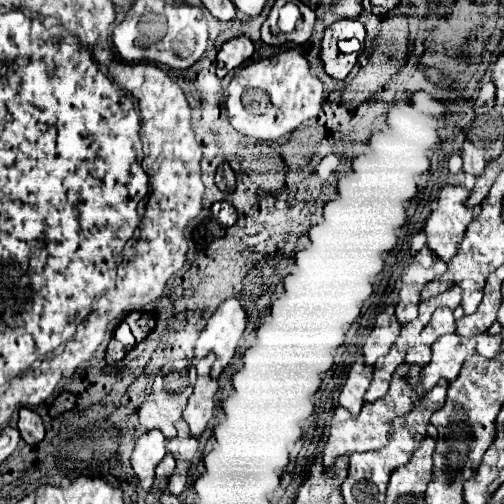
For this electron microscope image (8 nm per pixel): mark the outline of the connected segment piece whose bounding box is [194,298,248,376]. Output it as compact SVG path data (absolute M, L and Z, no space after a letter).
M238 298L224 300L216 312L210 316L206 328L200 332L200 338L194 348L196 358L204 358L208 352L216 354L212 374L218 376L234 358L234 348L246 328L246 310Z

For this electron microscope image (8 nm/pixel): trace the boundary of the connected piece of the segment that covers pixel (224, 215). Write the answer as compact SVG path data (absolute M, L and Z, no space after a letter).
M221 202L221 209L219 211L219 216L217 218L220 218L220 220L224 220L224 224L235 224L236 222L236 211L233 208L232 205L230 205L228 202Z

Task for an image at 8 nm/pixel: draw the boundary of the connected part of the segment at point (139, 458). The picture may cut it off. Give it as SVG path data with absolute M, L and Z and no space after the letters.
M158 430L142 434L132 452L132 468L140 480L140 486L148 492L154 482L154 468L166 456L166 438Z

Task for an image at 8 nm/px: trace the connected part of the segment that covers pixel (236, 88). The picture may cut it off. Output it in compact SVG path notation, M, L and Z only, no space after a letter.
M282 50L278 54L240 68L226 88L224 110L228 122L244 136L276 140L296 130L302 122L314 118L322 108L322 82L310 72L306 56L298 50Z

